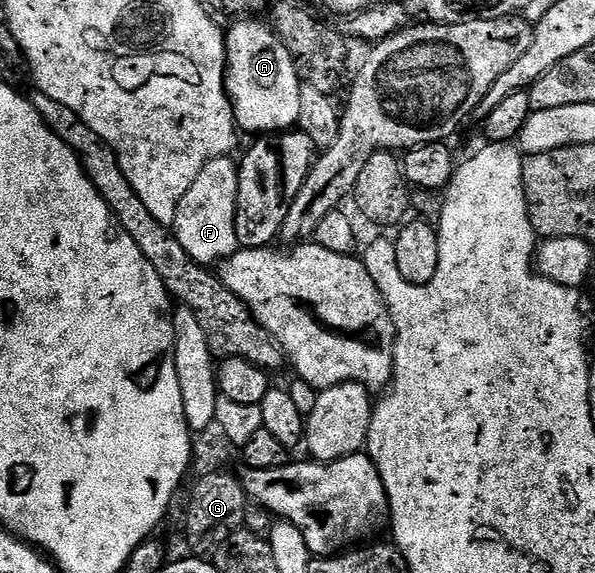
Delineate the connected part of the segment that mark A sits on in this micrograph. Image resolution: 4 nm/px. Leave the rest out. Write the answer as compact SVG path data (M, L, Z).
M239 21L234 24L235 27L232 31L228 30L226 32L225 38L227 40L227 74L225 76L225 82L227 84L227 93L231 97L231 102L235 108L235 121L236 124L244 132L247 131L259 131L255 133L282 133L288 129L294 128L299 121L299 115L301 113L301 97L304 95L304 88L299 88L299 83L301 84L301 71L297 66L294 59L292 59L290 53L287 51L286 47L283 46L282 39L275 34L274 30L266 22L259 23L263 21Z

